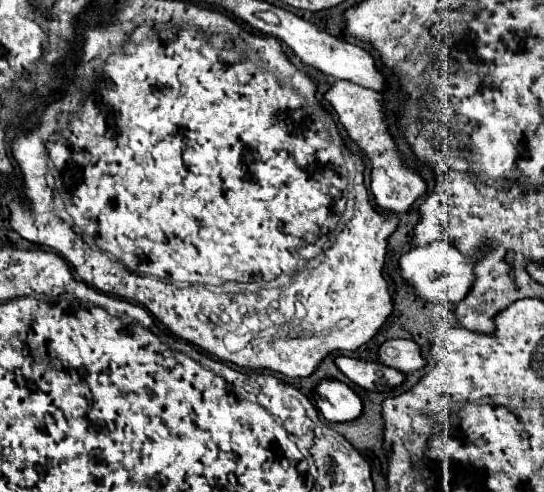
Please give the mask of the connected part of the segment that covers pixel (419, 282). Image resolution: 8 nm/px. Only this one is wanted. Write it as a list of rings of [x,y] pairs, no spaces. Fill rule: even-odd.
[[[433,241],[427,247],[411,249],[399,259],[399,277],[411,285],[417,297],[429,303],[459,303],[473,283],[473,263],[461,255],[451,241]]]

